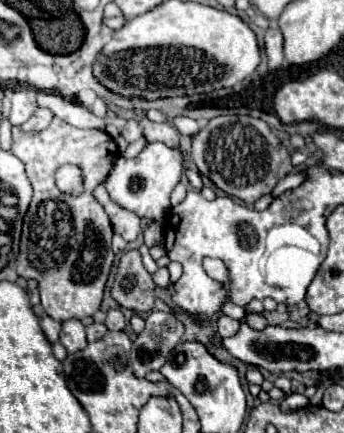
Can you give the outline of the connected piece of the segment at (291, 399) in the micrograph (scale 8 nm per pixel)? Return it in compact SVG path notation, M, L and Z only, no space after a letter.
M290 393L282 403L280 403L280 409L282 411L294 411L294 409L300 409L300 407L306 407L310 401L306 395L296 395L296 393Z

